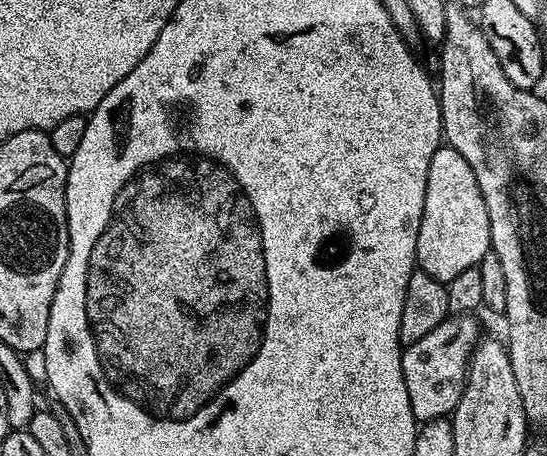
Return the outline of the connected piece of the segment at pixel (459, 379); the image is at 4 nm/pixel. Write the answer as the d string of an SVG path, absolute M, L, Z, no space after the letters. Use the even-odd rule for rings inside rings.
M449 315L430 335L418 339L418 343L407 346L402 353L402 375L406 379L406 392L410 395L410 411L414 411L417 422L438 421L453 414L462 399L468 375L468 364L481 340L480 325L472 315Z

